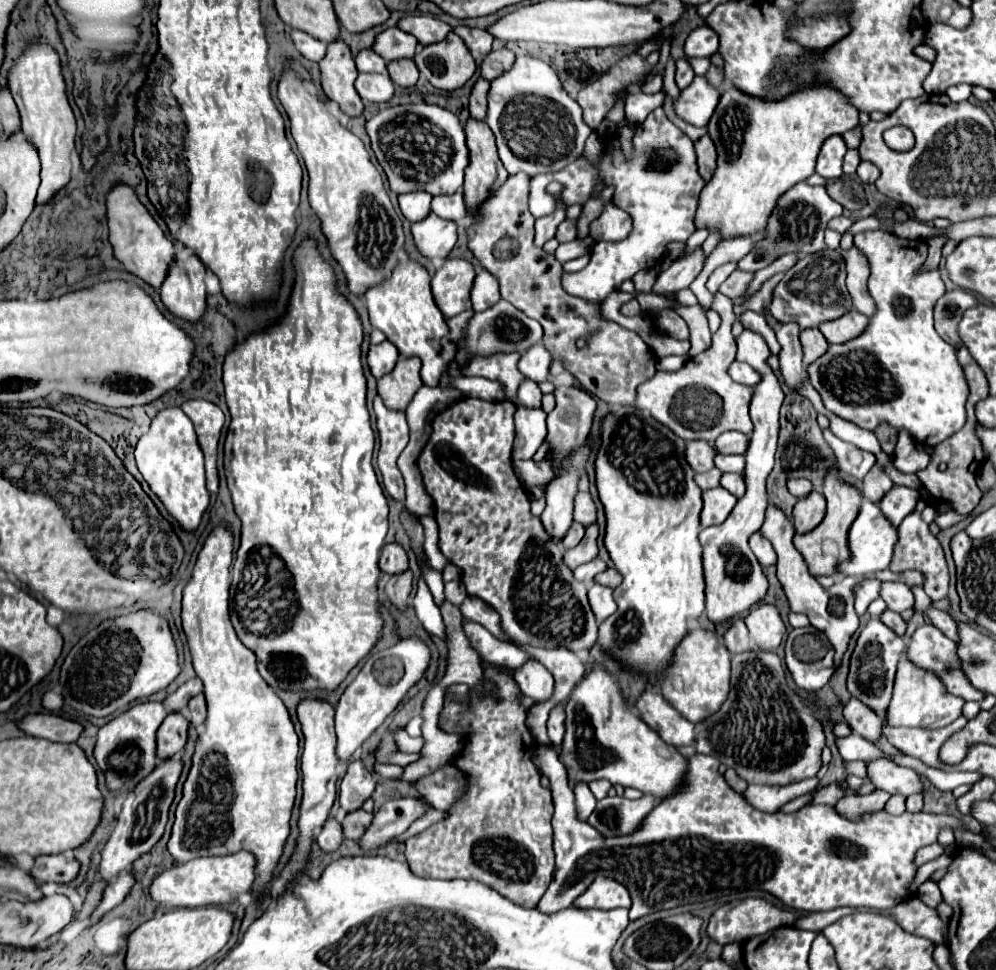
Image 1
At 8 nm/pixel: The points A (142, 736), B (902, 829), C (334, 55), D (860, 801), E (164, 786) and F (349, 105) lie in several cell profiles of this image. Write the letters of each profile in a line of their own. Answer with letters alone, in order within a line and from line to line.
A
B
C F
D
E

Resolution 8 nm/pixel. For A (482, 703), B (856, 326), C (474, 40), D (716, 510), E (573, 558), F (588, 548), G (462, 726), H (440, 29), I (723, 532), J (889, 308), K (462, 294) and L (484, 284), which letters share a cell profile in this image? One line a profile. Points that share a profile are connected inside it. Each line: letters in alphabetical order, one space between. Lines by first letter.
A G
B
C
D
E F
H
I
J
K
L

